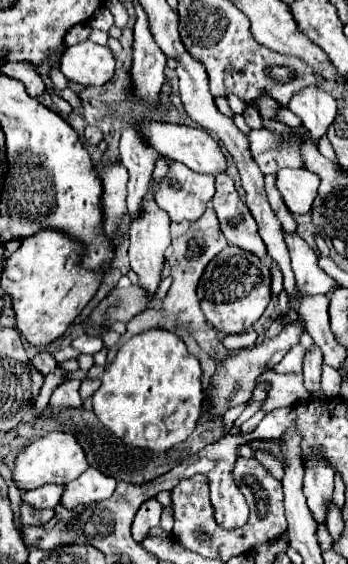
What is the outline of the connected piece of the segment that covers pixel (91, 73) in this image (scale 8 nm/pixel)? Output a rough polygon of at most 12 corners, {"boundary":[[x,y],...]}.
{"boundary":[[84,41],[64,51],[60,71],[72,83],[104,85],[114,55]]}

